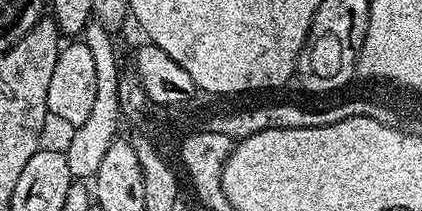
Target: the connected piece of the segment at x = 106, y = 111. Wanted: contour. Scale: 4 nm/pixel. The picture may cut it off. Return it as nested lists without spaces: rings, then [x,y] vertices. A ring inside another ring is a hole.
[[[95,21],[89,22],[82,32],[82,42],[90,47],[90,52],[94,55],[97,88],[94,105],[91,106],[86,121],[71,132],[73,135],[69,137],[68,147],[64,151],[70,173],[76,181],[88,181],[95,177],[102,161],[102,153],[106,153],[106,149],[118,137],[119,131],[116,130],[120,127],[120,107],[122,108],[122,101],[118,97],[118,81],[122,67],[121,64],[116,64],[116,47],[112,44],[112,35],[109,28]]]

